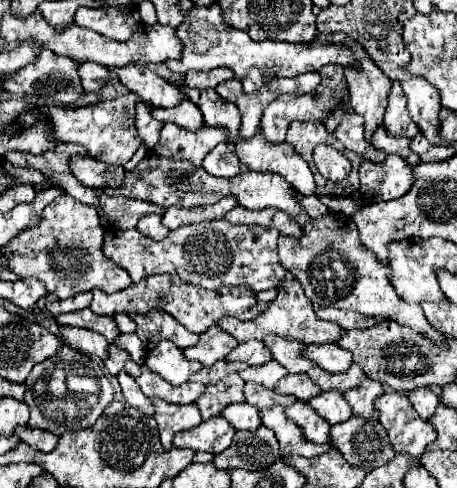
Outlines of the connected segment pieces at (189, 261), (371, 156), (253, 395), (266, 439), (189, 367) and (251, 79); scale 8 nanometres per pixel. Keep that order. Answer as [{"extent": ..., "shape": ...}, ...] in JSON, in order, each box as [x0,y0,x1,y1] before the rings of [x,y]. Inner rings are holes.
[{"extent":[102,220,286,292],"shape":[[[204,220],[198,224],[186,224],[172,230],[164,240],[156,242],[136,228],[120,230],[106,226],[102,252],[108,260],[124,268],[132,282],[154,274],[176,274],[180,280],[214,290],[218,286],[248,286],[254,292],[276,288],[282,282],[286,270],[282,268],[276,252],[276,240],[280,232],[264,226],[236,226],[228,220]]]},{"extent":[334,112,386,160],"shape":[[[350,112],[342,116],[342,122],[338,124],[334,136],[352,152],[362,154],[366,160],[384,160],[386,154],[382,150],[372,148],[364,138],[364,120],[362,116]]]},{"extent":[244,384,296,410],"shape":[[[246,384],[244,386],[244,396],[246,396],[246,402],[256,406],[258,410],[262,408],[272,408],[274,404],[280,404],[280,406],[290,406],[296,402],[294,396],[284,396],[284,394],[278,394],[276,390],[270,390],[266,386],[260,386],[260,384]]]},{"extent":[214,426,280,470],"shape":[[[260,426],[254,432],[236,432],[230,448],[214,456],[214,466],[218,470],[264,470],[278,458],[280,450],[274,432],[266,426]]]},{"extent":[146,340,202,386],"shape":[[[162,340],[152,352],[148,352],[146,366],[174,386],[188,382],[188,378],[202,368],[200,362],[186,360],[182,350],[178,350],[170,340]]]},{"extent":[166,4,358,92],"shape":[[[218,4],[212,6],[192,6],[186,14],[184,22],[176,28],[178,38],[182,42],[182,56],[180,60],[168,60],[166,66],[172,72],[186,74],[188,70],[212,70],[212,68],[232,68],[236,78],[244,84],[244,92],[256,92],[268,80],[278,76],[298,76],[306,70],[318,70],[326,64],[340,64],[340,66],[358,66],[350,48],[344,44],[326,44],[326,46],[298,46],[288,42],[254,42],[246,32],[232,28],[222,18],[222,8]]]}]

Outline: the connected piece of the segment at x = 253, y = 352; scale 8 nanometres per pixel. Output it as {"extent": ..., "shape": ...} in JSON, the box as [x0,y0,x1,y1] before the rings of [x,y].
{"extent":[226,340,272,366],"shape":[[[248,340],[248,342],[238,344],[226,358],[230,362],[236,362],[236,360],[246,362],[248,366],[260,366],[260,364],[266,364],[272,360],[270,350],[260,340]]]}

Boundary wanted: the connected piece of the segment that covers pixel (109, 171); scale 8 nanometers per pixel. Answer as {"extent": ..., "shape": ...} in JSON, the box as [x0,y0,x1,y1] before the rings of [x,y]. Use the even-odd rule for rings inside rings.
{"extent":[70,156,125,188],"shape":[[[72,156],[70,158],[70,172],[76,176],[80,184],[88,188],[119,188],[122,185],[121,182],[124,181],[125,170],[122,172],[122,168],[115,167],[122,166],[102,164],[100,160],[94,160],[92,156]]]}

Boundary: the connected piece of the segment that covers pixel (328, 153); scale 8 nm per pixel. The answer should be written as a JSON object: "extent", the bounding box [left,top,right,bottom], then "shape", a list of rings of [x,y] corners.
{"extent":[312,144,352,182],"shape":[[[318,144],[312,156],[314,156],[314,164],[318,166],[318,172],[322,176],[334,176],[336,182],[344,180],[352,170],[350,160],[330,144]]]}

